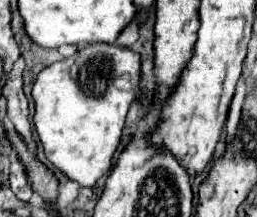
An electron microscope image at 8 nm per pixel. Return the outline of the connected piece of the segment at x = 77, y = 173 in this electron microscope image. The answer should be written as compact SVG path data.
M95 43L81 47L69 59L45 67L33 85L33 125L43 143L45 157L83 187L95 185L111 169L127 111L139 95L139 59L141 55L129 47Z

